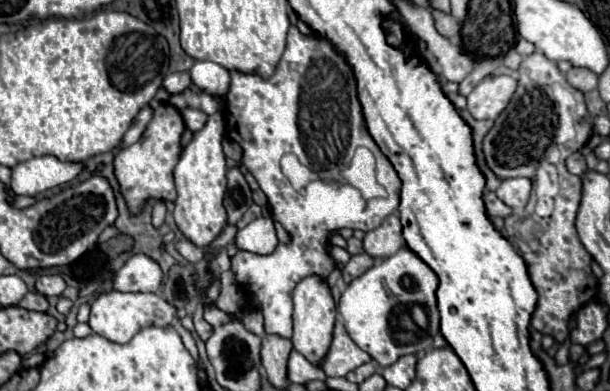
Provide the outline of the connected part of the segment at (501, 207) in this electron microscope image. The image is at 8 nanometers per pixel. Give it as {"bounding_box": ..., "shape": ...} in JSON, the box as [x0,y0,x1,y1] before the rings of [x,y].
{"bounding_box":[483,191,511,217],"shape":[[[485,191],[483,201],[485,201],[485,209],[489,217],[509,217],[511,215],[511,207],[507,207],[493,191]]]}

